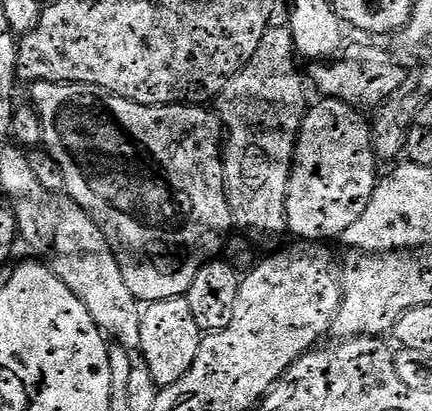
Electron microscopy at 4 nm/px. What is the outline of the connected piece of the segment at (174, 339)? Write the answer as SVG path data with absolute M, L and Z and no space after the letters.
M186 297L155 301L142 307L138 353L143 354L142 365L149 368L150 375L160 389L175 384L192 367L202 339L203 332L197 328Z

